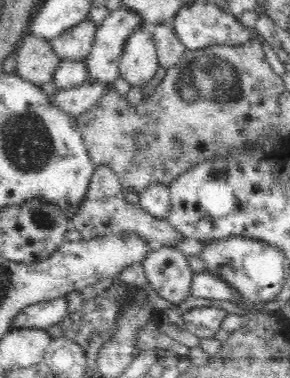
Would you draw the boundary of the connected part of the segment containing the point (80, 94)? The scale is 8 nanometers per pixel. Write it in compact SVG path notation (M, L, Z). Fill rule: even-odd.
M84 83L68 89L62 89L56 95L51 96L51 102L63 112L78 116L103 98L108 88L113 88L112 83Z

